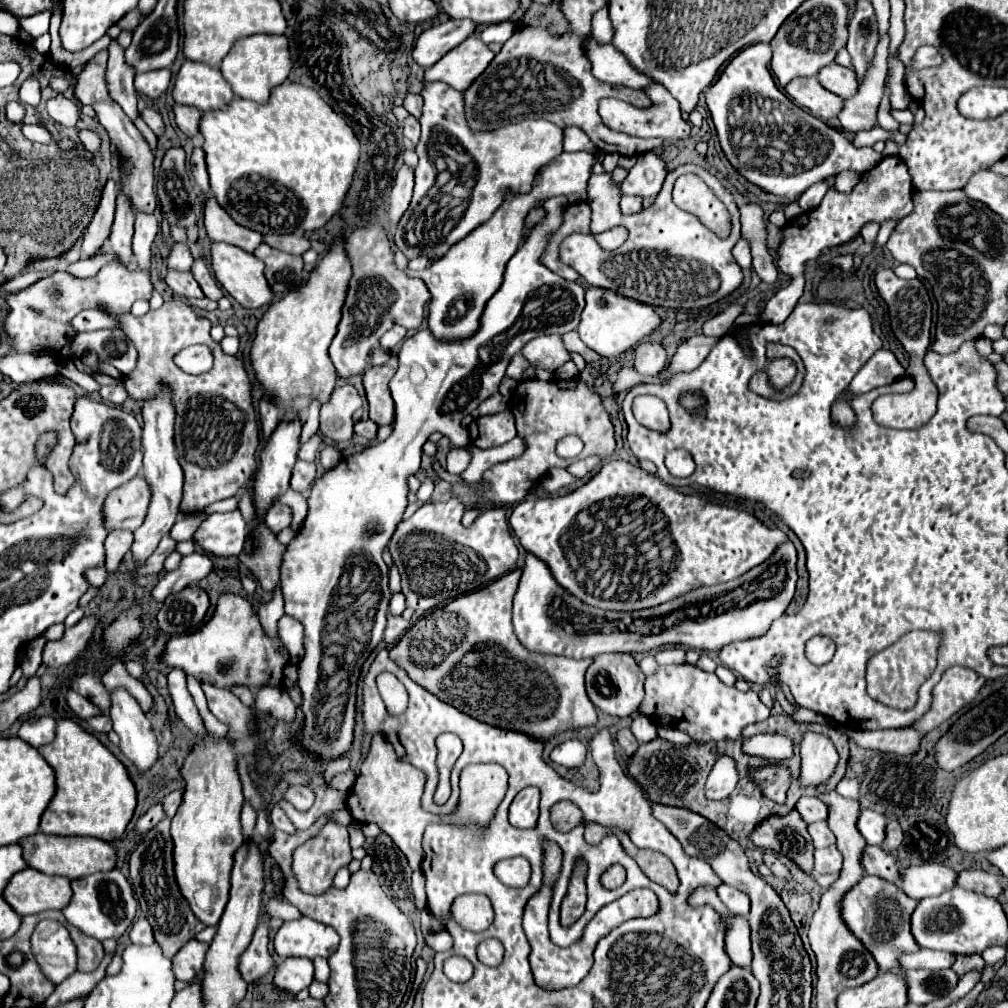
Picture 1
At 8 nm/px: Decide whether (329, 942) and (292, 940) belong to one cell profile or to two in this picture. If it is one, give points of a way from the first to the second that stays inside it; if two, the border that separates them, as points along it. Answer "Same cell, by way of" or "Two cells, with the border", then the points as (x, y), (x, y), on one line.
Same cell, by way of (307, 929)

